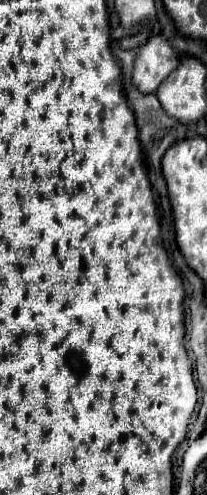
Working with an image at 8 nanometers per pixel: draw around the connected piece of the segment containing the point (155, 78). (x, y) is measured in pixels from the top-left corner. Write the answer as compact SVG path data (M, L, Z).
M153 36L137 52L133 68L133 84L143 94L151 94L177 66L179 56L175 54L171 42L163 36Z

